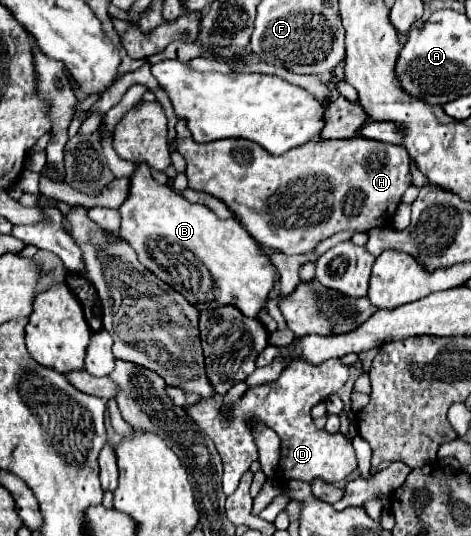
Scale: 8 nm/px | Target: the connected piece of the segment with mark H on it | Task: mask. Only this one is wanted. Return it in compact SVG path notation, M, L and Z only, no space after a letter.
M180 121L176 125L176 135L178 135L178 151L182 153L182 157L186 159L188 167L186 167L186 175L188 175L188 187L194 189L194 191L202 191L202 193L208 193L216 199L222 199L228 209L234 211L234 217L236 221L262 245L262 247L268 247L268 249L276 249L280 253L286 253L286 255L300 255L300 253L310 253L316 249L316 245L328 237L332 237L334 233L338 231L346 231L346 229L352 229L352 231L370 231L374 227L388 227L398 205L400 205L400 199L404 195L404 191L412 185L412 175L410 175L410 157L408 157L408 151L402 147L402 145L390 145L390 143L382 143L382 141L370 141L370 139L364 139L364 137L352 137L352 139L342 139L342 141L308 141L300 147L294 147L292 151L284 153L284 155L268 155L268 151L264 151L260 145L252 143L252 141L246 141L246 139L224 139L224 141L216 141L216 143L206 143L206 145L200 145L200 143L194 143L190 137L188 137L188 129L186 129L186 123Z

